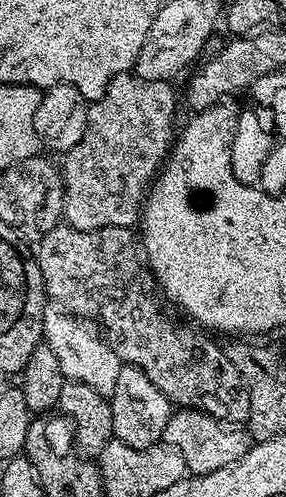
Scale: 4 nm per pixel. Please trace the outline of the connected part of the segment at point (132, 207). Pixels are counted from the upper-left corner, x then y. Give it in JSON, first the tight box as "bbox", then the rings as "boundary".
{"bbox":[62,74,178,230],"boundary":[[[125,74],[115,76],[106,86],[106,94],[89,103],[86,134],[82,142],[62,156],[63,223],[69,224],[74,230],[102,230],[110,226],[135,229],[139,225],[148,189],[156,179],[174,140],[172,123],[176,120],[178,92],[172,87],[167,80],[141,80],[135,74]]]}

